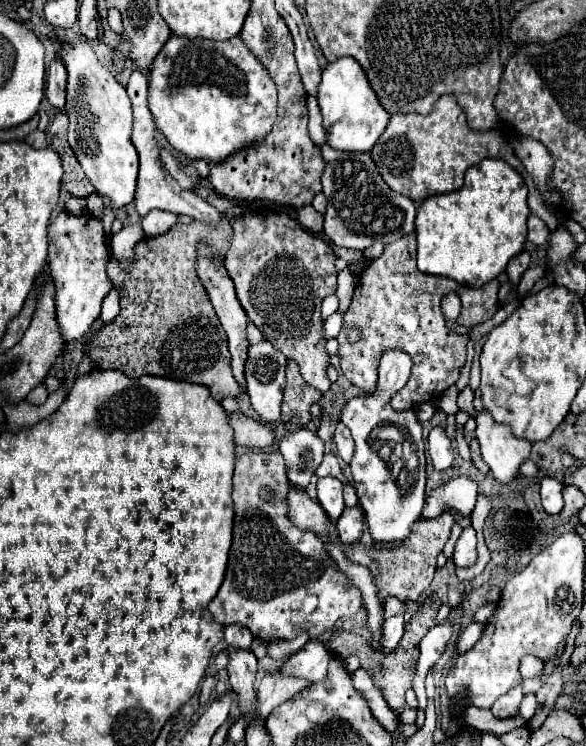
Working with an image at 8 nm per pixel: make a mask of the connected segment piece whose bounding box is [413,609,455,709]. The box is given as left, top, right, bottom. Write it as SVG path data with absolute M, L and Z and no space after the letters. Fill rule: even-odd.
M455 609L451 611L449 619L443 625L437 625L433 629L427 631L427 635L421 639L419 649L419 661L417 661L417 669L415 669L415 679L413 679L413 691L419 699L419 709L427 707L427 695L425 695L425 675L427 671L441 659L441 655L445 653L445 645L451 637L451 619L455 615Z

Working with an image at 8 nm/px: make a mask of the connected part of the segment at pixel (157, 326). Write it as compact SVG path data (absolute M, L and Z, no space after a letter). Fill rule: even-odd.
M221 215L217 225L203 225L201 221L177 223L163 235L141 239L129 269L111 257L107 273L113 289L119 291L121 311L113 321L103 323L85 347L85 355L95 367L117 369L131 379L157 375L199 383L209 387L217 401L227 395L237 397L241 387L231 375L227 335L217 321L205 285L197 277L197 245L205 243L215 251L215 257L225 257L231 239L233 215Z

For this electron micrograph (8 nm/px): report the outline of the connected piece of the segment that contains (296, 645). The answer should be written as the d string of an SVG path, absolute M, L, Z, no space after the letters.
M301 631L293 641L271 641L269 643L269 657L273 659L285 659L289 655L293 655L295 651L301 649L301 645L305 645L309 641L309 633Z

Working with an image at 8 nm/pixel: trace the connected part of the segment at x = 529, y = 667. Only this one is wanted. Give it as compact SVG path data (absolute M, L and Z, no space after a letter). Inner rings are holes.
M525 655L525 657L521 659L519 671L521 671L523 677L535 677L535 675L541 673L541 669L543 669L543 663L541 663L537 657L533 657L533 655Z

